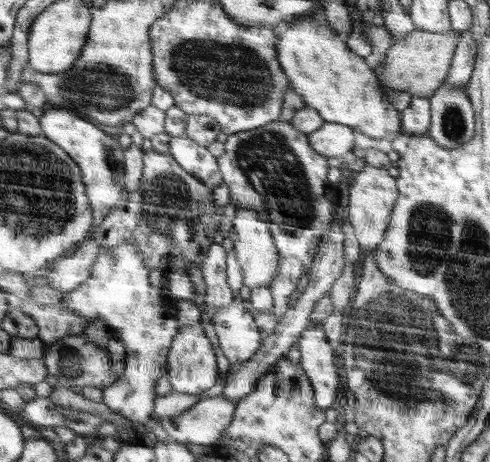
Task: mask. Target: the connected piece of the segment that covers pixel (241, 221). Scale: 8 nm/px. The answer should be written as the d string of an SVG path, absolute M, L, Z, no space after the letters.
M247 208L236 209L236 216L231 221L229 239L233 240L233 250L237 261L243 268L243 285L250 289L252 287L268 287L274 277L277 276L278 267L281 263L281 257L278 254L278 248L274 244L273 234L270 232L270 226L267 221L263 221L261 215L255 210Z

